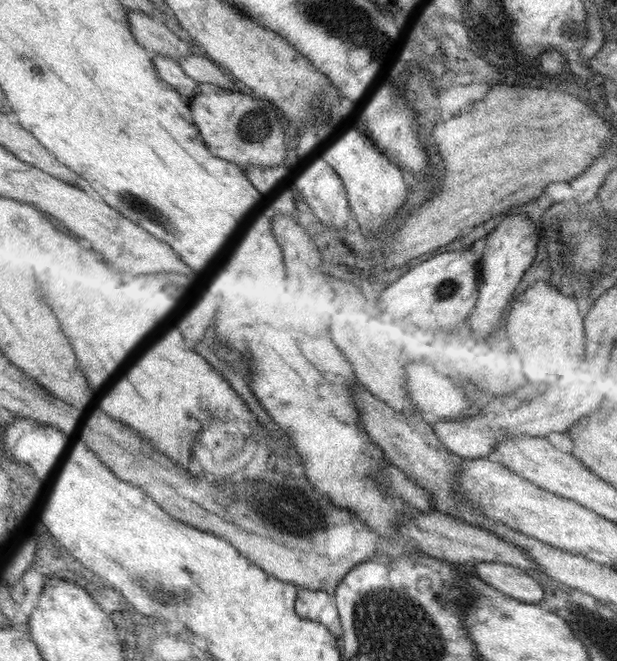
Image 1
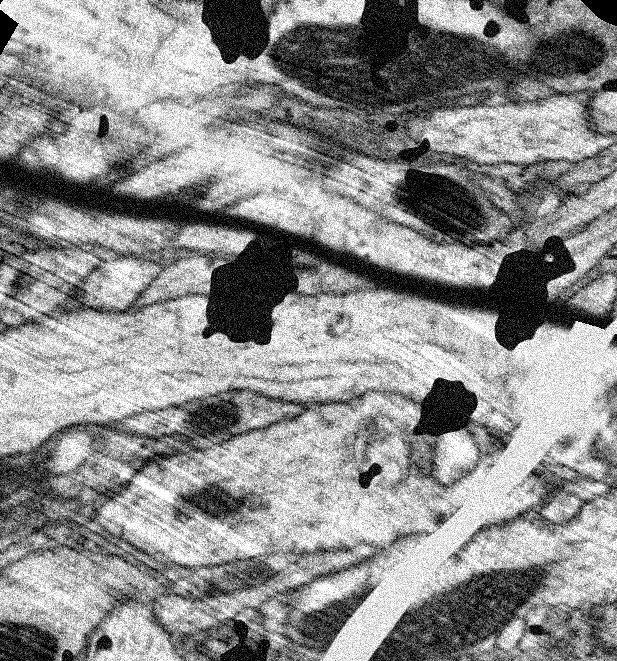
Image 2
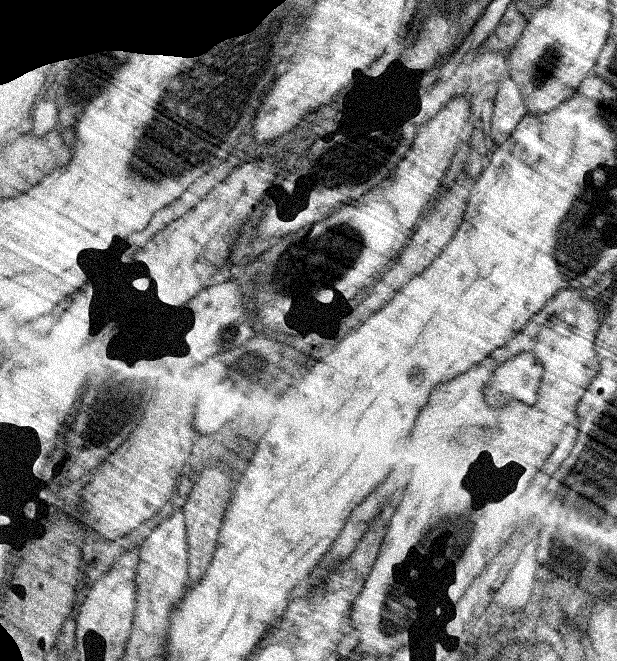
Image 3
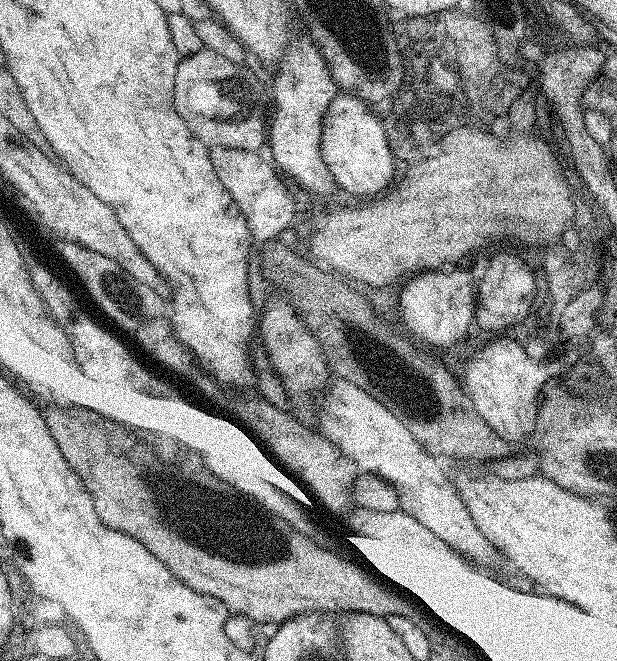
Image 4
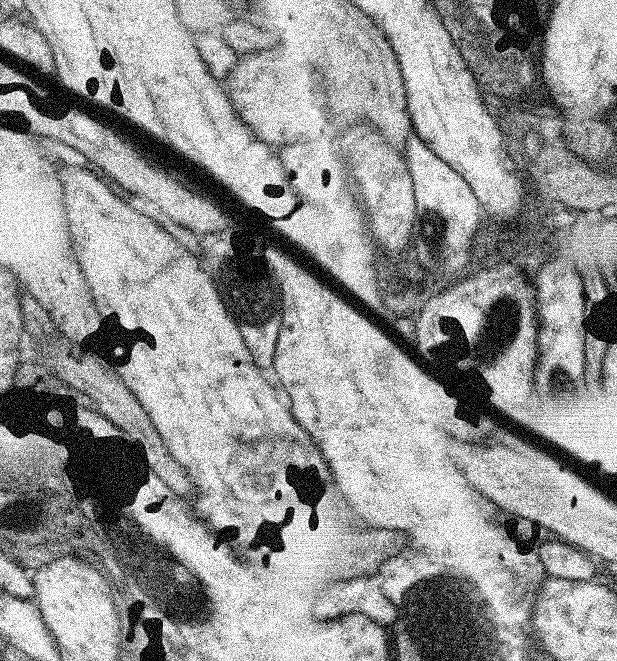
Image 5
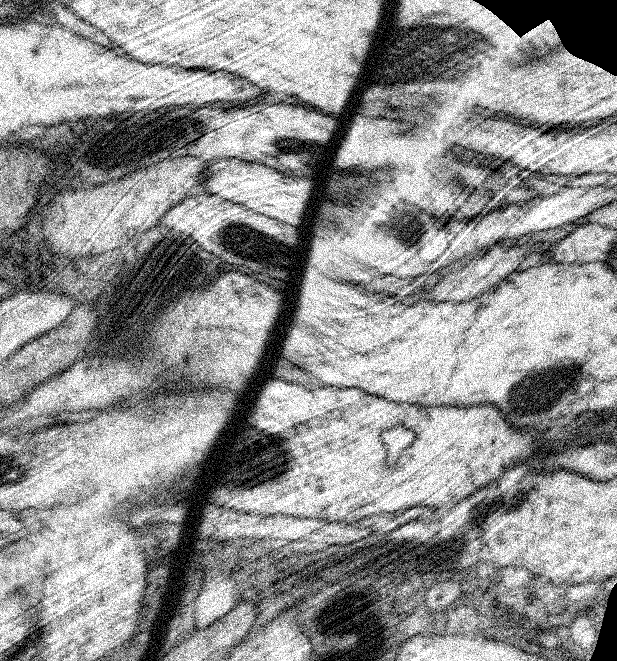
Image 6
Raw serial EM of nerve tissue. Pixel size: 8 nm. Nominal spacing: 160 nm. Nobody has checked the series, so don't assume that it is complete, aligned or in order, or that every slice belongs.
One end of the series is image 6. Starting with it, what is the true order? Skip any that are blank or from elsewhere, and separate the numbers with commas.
6, 3, 2, 5, 1, 4

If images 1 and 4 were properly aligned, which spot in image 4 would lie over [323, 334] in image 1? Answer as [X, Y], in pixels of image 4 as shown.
[261, 360]

